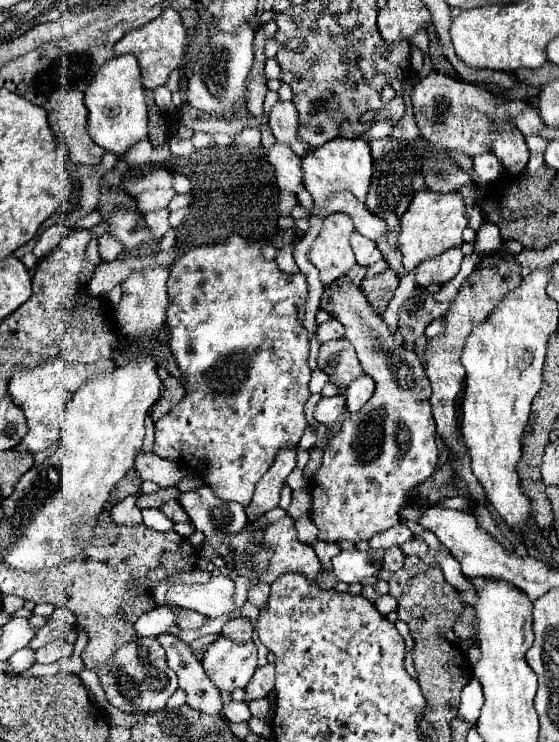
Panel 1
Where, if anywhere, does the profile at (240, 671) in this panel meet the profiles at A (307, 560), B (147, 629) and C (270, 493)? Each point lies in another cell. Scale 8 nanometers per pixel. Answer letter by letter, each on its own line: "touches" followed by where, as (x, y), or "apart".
A: apart
B: apart
C: apart

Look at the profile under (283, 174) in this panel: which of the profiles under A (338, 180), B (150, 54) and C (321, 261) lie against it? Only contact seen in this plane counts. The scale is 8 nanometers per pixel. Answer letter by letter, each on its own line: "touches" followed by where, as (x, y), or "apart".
A: touches (301, 171)
B: apart
C: apart

